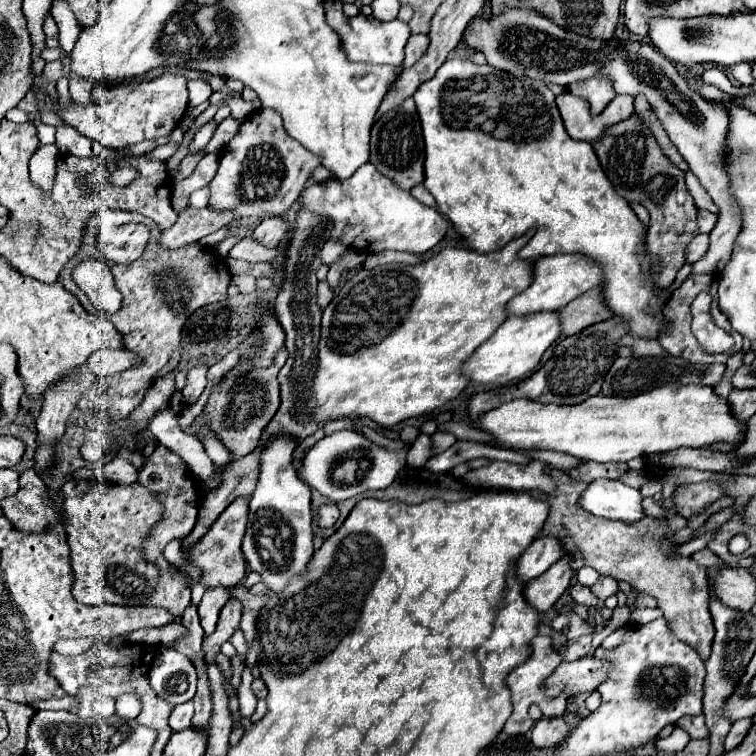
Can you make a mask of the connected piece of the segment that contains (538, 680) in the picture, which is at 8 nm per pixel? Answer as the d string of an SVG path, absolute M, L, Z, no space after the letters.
M537 636L537 638L533 638L531 646L533 646L533 656L531 656L531 660L525 662L525 664L521 664L521 666L517 666L517 668L507 676L507 680L505 680L507 686L509 686L509 690L511 690L511 694L513 694L513 714L511 714L511 718L507 720L507 724L505 724L505 728L503 728L505 734L525 734L527 730L533 728L533 720L531 720L529 714L527 714L527 708L529 708L531 704L537 704L537 706L541 708L541 712L543 712L545 718L563 716L563 710L559 710L559 706L561 706L561 708L565 706L567 696L565 696L565 694L559 694L559 698L547 698L547 694L545 694L545 690L543 690L543 682L557 670L557 666L563 662L563 656L551 646L551 636Z

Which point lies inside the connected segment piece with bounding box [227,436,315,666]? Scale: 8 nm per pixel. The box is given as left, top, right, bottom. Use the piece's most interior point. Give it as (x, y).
(278, 544)

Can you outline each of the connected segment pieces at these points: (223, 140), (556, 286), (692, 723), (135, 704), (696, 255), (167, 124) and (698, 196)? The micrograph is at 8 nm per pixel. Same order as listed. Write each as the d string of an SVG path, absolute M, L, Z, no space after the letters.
M225 118L225 120L217 126L217 130L215 130L213 138L209 140L209 144L207 144L207 148L205 148L205 154L207 154L207 152L217 152L217 150L221 150L221 148L231 140L231 136L235 136L235 134L237 134L239 126L241 126L241 122L239 122L239 120Z
M583 254L543 256L535 262L531 286L509 302L507 312L511 316L511 314L533 314L533 312L561 310L571 300L579 298L579 294L585 294L587 290L599 286L601 282L603 282L603 268L599 268L597 262L591 262L591 258L587 258Z
M703 716L697 718L681 718L679 726L691 734L691 738L709 738L709 730L705 726Z
M123 694L117 700L117 716L121 718L137 718L141 712L141 704L135 694Z
M699 234L687 246L687 262L697 262L709 248L709 234Z
M163 74L151 82L131 80L117 86L95 86L93 102L89 106L77 106L77 102L69 108L59 106L59 104L55 106L55 112L63 118L63 122L77 128L83 136L89 136L101 142L105 148L113 148L113 150L123 150L127 146L143 142L145 138L159 138L159 136L171 134L179 126L185 110L187 110L187 80L179 74Z
M687 172L687 188L689 188L689 194L693 196L697 208L707 208L711 212L717 212L717 206L713 204L711 196L705 192L705 188L699 184L699 180L693 172Z

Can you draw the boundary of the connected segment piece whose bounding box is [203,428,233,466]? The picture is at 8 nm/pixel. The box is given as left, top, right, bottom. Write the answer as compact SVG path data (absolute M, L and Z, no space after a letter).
M207 428L203 430L203 446L205 446L205 452L213 460L215 466L227 466L233 460L231 452Z

